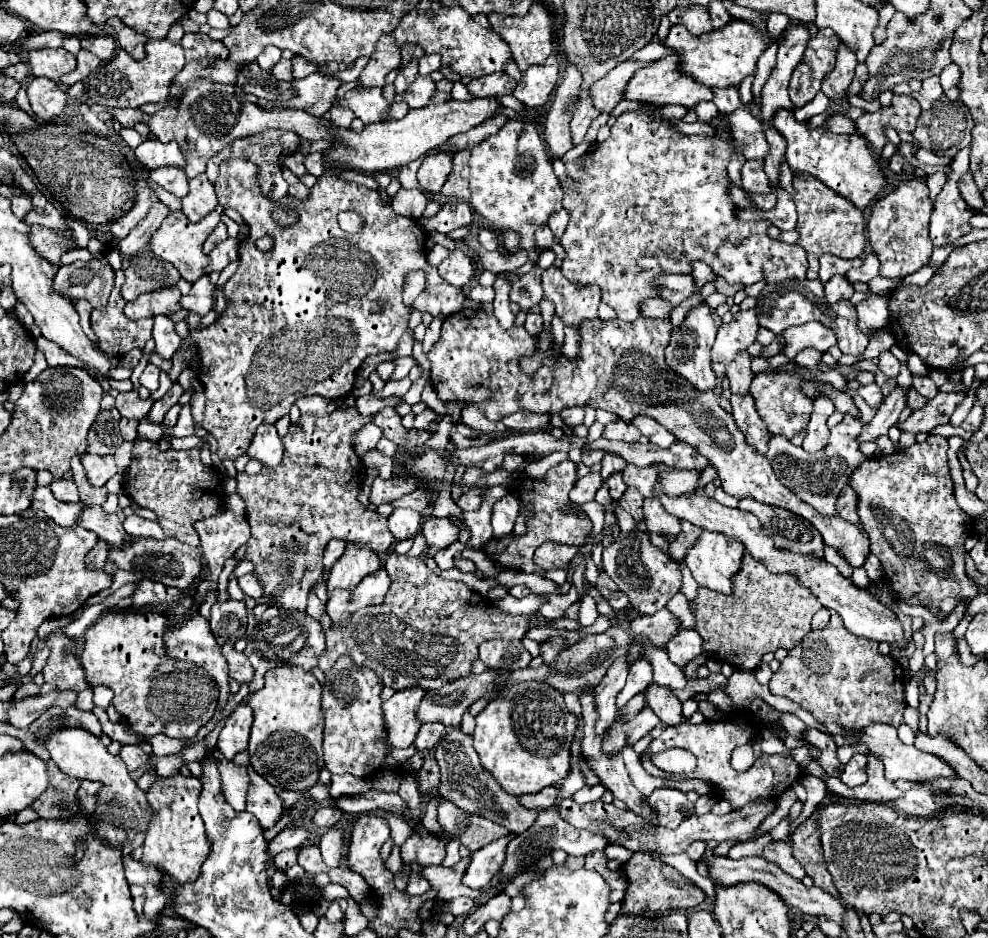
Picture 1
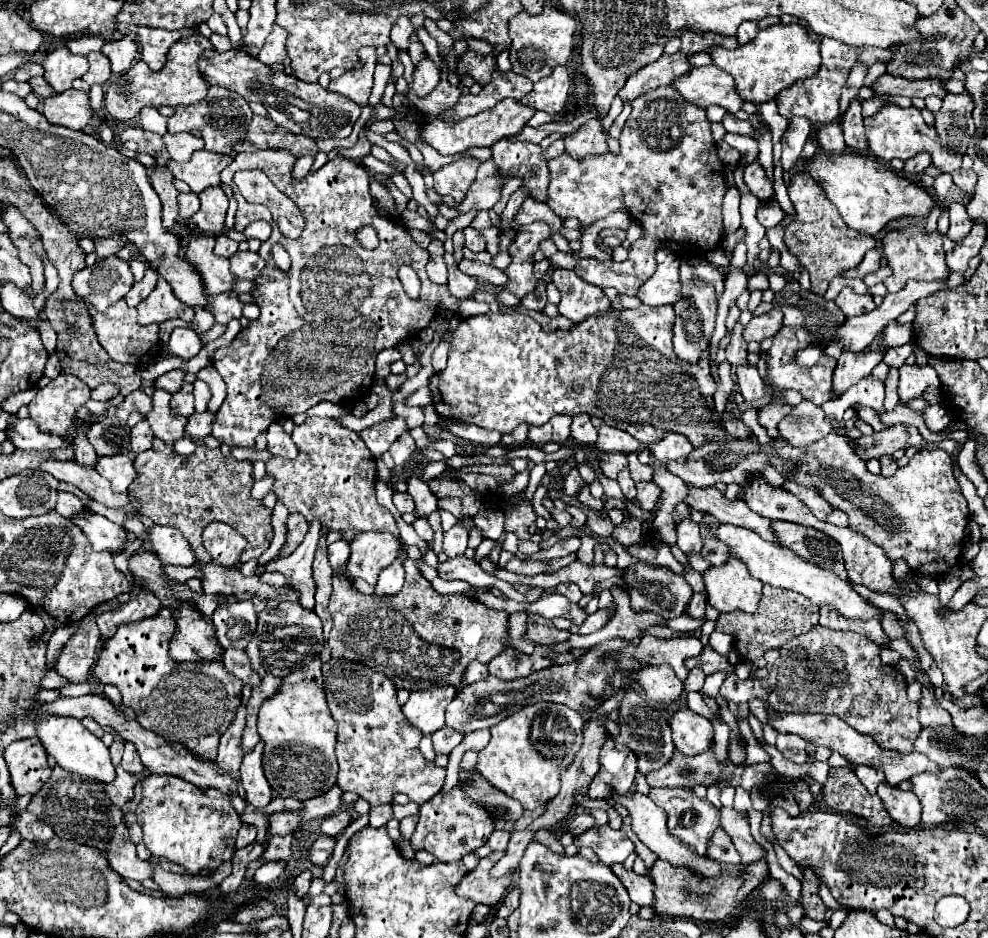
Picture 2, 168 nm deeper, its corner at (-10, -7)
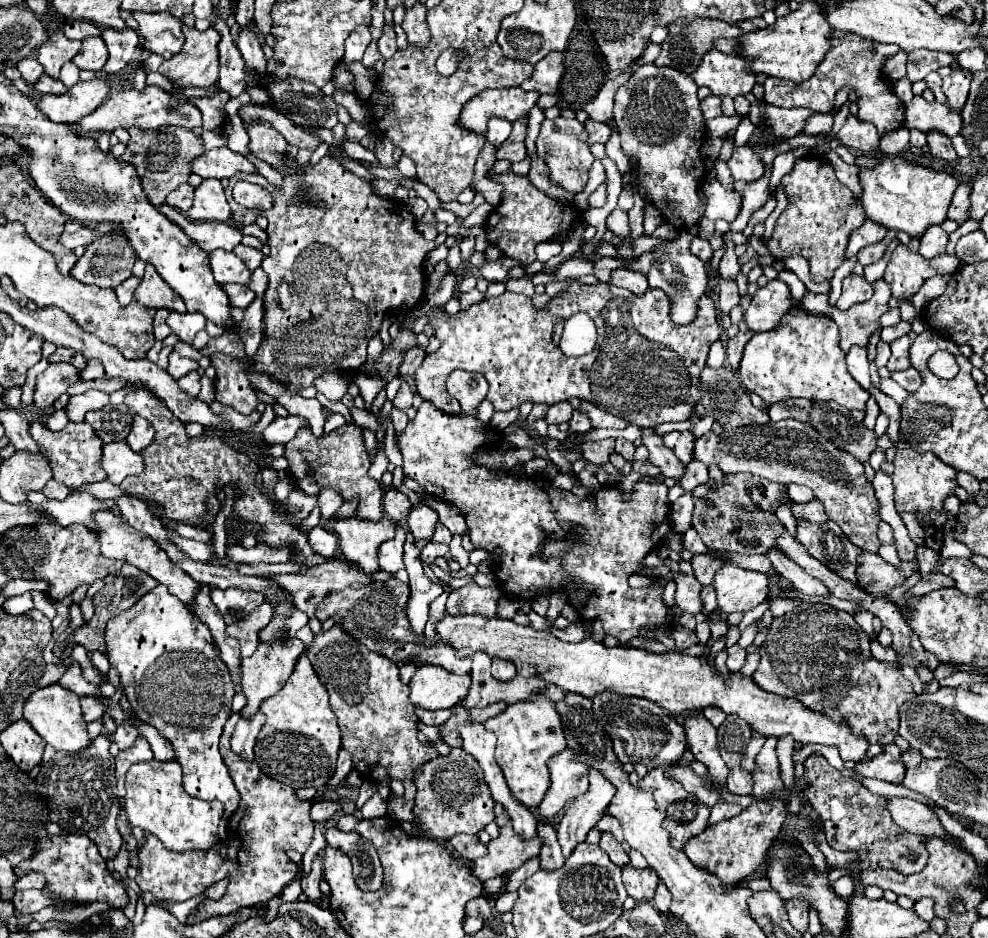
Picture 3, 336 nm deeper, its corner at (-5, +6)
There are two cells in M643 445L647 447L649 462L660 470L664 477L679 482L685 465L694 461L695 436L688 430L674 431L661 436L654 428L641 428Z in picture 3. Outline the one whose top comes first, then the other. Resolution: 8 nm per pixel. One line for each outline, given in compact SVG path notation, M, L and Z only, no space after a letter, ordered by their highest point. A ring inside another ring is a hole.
M641 428L641 431L643 431L642 443L648 450L648 461L655 465L664 477L671 477L679 482L685 473L683 463L664 445L663 437L655 433L654 428Z
M689 430L666 433L662 437L664 445L677 456L683 466L694 461L693 445L696 438Z

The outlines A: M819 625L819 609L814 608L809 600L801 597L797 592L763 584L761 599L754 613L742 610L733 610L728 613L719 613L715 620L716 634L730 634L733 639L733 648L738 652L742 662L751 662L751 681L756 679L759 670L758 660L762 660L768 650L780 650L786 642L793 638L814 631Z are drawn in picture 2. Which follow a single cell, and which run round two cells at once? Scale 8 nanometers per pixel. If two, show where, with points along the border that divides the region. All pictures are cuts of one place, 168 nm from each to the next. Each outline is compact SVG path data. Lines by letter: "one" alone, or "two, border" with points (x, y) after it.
A: one

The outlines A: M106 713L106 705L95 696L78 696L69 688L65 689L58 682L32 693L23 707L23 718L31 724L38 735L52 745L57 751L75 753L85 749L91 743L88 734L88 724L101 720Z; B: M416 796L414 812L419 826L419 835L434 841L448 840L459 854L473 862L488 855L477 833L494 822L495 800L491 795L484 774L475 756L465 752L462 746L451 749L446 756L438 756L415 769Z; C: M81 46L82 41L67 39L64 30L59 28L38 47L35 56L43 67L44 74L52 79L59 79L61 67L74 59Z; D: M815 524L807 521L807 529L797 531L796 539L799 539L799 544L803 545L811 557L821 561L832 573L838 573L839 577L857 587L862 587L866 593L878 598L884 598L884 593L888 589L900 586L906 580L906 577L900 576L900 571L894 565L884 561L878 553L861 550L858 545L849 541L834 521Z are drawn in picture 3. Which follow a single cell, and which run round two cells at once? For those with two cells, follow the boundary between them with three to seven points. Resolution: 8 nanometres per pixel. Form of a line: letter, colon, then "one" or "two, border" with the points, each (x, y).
A: two, border (80, 696), (81, 715), (88, 723)
B: two, border (476, 835), (458, 833), (448, 840)
C: one
D: two, border (862, 550), (857, 558), (858, 565), (855, 570), (859, 583), (862, 586)

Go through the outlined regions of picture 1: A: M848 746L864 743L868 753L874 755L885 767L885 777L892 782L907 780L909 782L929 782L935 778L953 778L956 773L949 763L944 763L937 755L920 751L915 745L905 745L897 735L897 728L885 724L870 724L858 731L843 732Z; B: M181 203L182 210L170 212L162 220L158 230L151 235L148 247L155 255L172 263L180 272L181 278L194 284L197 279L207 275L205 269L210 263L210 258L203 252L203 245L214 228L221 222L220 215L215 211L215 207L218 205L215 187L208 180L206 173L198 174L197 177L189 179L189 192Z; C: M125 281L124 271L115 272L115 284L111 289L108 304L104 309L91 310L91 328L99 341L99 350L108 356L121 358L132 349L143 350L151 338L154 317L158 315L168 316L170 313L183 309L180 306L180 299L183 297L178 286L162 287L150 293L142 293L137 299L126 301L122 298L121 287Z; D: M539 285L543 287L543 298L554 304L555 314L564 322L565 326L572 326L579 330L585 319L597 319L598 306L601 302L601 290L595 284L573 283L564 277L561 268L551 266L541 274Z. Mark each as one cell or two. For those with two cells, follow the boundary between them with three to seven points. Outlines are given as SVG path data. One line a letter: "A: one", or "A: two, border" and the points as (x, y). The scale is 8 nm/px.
A: one
B: two, border (181, 210), (191, 222), (197, 222), (212, 210), (214, 211)
C: two, border (127, 301), (122, 310), (130, 318), (141, 319), (150, 316), (153, 318)
D: one

